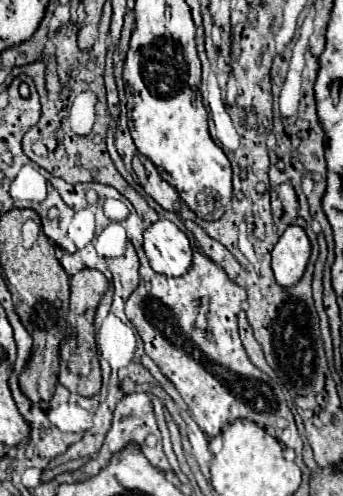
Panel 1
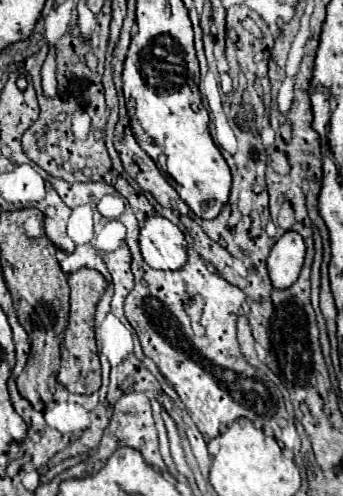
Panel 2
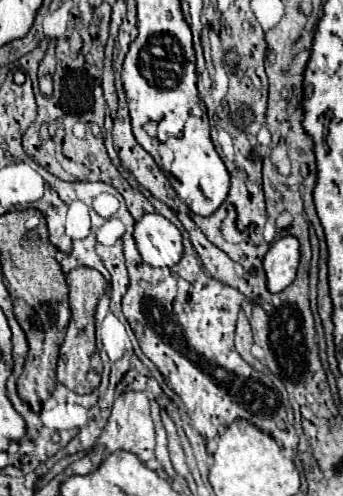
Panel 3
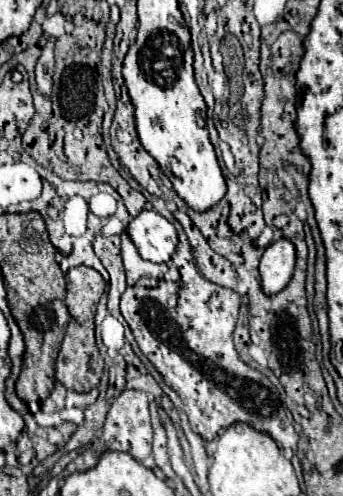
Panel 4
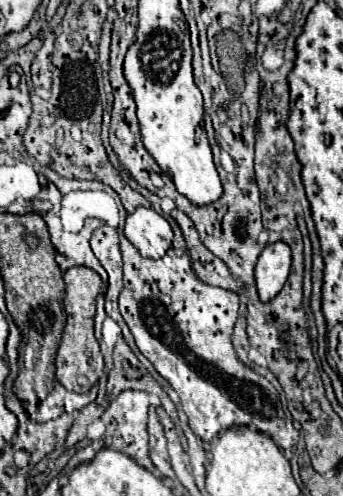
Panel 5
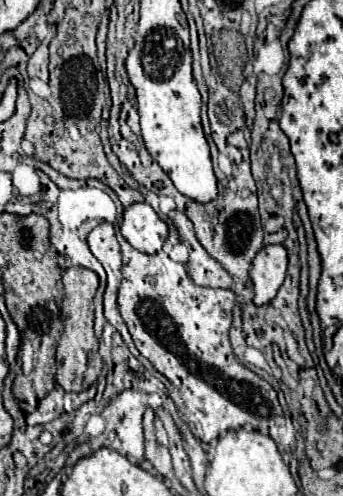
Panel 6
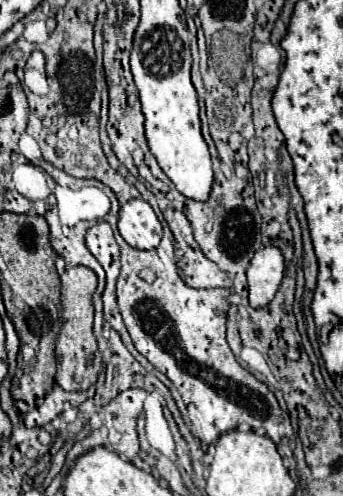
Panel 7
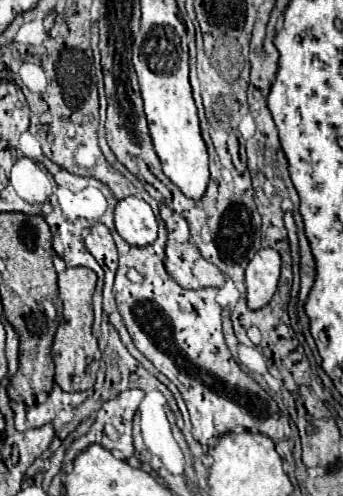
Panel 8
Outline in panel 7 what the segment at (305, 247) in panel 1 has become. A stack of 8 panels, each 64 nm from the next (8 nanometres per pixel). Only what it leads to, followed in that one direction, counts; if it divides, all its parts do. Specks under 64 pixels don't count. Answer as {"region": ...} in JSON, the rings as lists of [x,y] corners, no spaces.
{"region":[[[266,246],[260,248],[248,268],[248,292],[250,292],[250,306],[260,308],[266,306],[284,276],[284,256],[280,248],[276,246]]]}

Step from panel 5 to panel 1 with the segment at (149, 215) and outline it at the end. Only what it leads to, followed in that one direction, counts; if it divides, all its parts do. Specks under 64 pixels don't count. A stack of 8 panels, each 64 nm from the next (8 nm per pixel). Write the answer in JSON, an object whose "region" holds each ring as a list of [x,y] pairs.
{"region":[[[158,220],[144,232],[144,250],[158,274],[176,278],[192,266],[190,240],[170,220]]]}

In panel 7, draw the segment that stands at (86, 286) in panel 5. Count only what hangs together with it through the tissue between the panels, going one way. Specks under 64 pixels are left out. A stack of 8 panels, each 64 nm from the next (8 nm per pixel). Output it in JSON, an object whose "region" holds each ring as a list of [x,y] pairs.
{"region":[[[74,266],[66,268],[60,276],[62,280],[62,332],[56,342],[56,384],[62,386],[66,392],[74,390],[88,390],[96,384],[96,378],[102,370],[102,356],[98,352],[98,342],[92,334],[92,320],[94,320],[94,306],[92,296],[96,290],[96,274],[90,268]]]}

